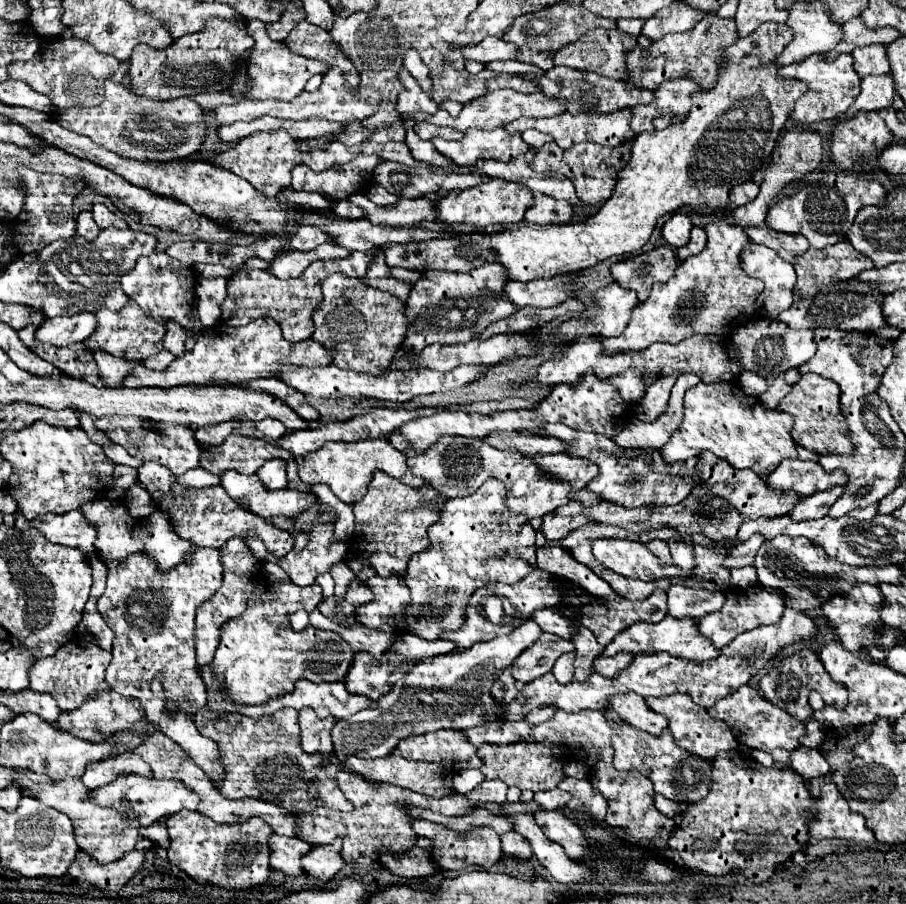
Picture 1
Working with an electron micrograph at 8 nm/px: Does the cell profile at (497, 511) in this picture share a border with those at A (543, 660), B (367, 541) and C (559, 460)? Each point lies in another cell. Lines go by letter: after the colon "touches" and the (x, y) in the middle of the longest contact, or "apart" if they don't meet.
A: apart
B: touches (420, 550)
C: apart

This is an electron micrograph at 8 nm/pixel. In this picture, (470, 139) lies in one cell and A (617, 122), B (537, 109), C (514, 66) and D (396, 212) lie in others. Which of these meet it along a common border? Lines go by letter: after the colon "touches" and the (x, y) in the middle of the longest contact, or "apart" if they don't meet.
A: touches (513, 133)
B: touches (484, 129)
C: apart
D: apart

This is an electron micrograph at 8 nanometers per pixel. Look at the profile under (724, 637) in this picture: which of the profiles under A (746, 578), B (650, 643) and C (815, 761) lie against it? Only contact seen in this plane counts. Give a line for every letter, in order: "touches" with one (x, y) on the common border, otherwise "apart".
A: touches (745, 589)
B: touches (705, 637)
C: apart

